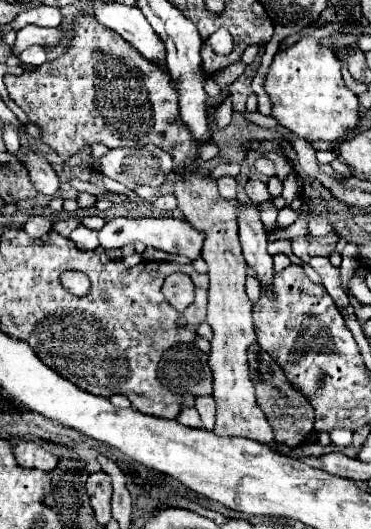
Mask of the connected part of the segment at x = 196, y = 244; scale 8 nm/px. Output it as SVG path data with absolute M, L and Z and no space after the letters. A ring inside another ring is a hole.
M161 217L161 219L113 219L111 223L107 223L101 231L99 231L99 247L101 249L117 249L123 247L127 243L145 243L151 245L155 249L161 249L165 253L175 253L175 255L185 255L191 261L195 261L201 255L201 247L205 241L205 235L201 231L197 231L189 221L185 219L175 219L175 217ZM117 225L117 235L109 235L109 227Z

